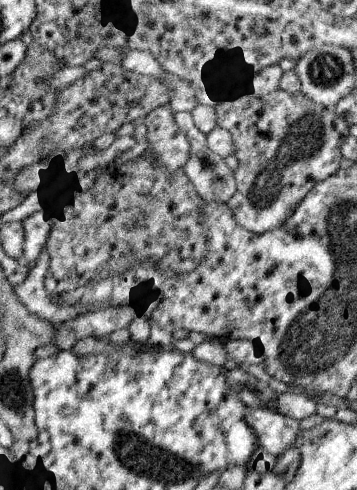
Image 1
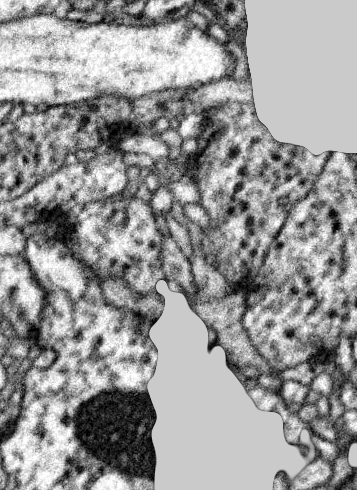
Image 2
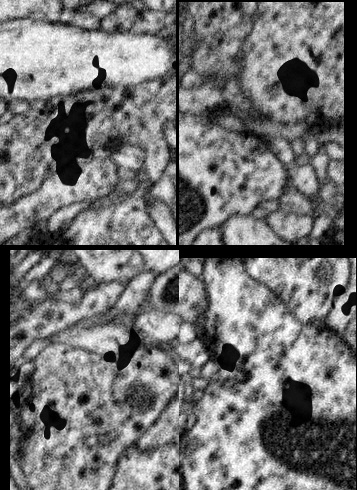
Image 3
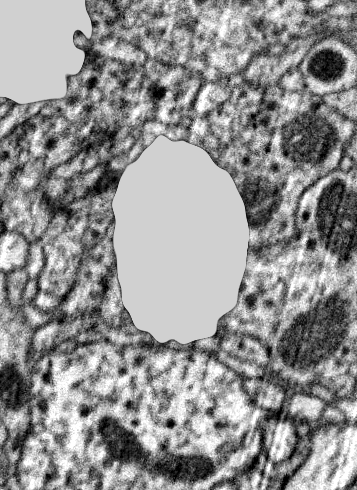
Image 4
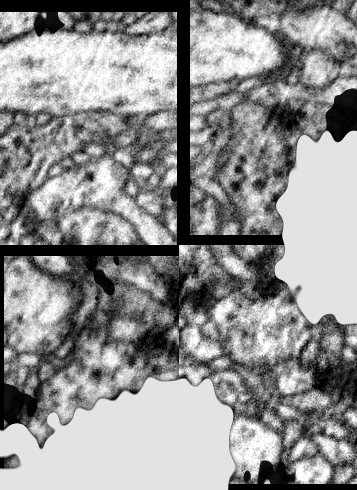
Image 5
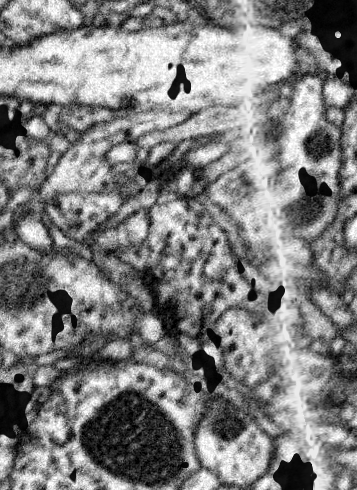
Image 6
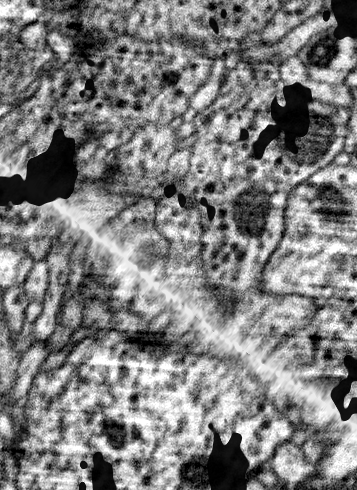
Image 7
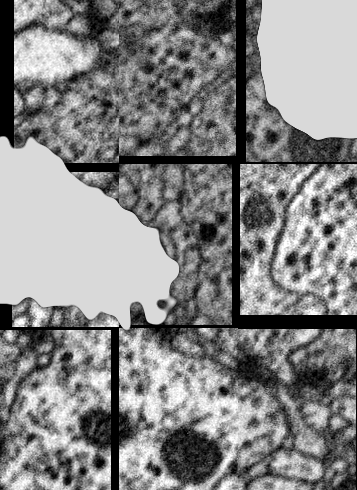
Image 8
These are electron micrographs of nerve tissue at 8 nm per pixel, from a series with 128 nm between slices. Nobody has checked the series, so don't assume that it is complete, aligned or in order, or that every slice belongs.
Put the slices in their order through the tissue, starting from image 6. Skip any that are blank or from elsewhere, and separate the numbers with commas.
6, 5, 2, 3, 8, 7, 4, 1

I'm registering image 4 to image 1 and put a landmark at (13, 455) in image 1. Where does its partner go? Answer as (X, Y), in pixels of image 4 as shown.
(13, 455)

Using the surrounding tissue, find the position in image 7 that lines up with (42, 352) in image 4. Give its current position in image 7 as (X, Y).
(49, 357)

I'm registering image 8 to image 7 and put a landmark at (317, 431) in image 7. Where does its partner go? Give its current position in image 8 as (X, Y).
(307, 429)

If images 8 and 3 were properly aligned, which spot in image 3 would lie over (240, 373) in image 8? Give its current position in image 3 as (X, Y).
(228, 127)

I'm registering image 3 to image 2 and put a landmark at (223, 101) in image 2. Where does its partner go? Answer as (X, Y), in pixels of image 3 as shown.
(54, 350)

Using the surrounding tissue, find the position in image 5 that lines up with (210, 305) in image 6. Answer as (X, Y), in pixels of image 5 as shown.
(209, 291)

